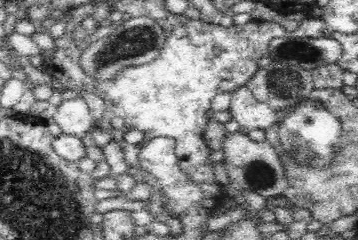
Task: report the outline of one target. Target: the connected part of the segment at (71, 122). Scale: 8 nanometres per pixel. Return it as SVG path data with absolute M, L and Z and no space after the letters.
M81 97L63 99L57 107L53 121L56 121L67 135L84 137L92 127L90 108L86 100Z

